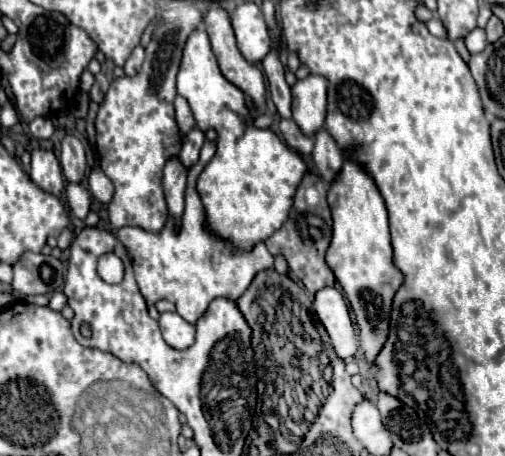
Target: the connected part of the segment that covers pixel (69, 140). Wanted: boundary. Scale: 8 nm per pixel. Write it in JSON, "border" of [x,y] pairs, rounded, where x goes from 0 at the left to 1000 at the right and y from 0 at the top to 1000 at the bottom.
{"border":[[[129,298],[121,311],[121,342],[117,342],[125,386],[133,399],[160,399],[172,382],[172,351],[168,351],[168,325],[149,298]]]}

